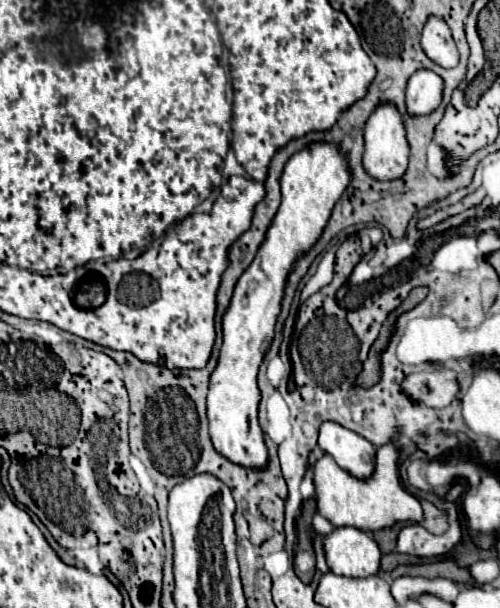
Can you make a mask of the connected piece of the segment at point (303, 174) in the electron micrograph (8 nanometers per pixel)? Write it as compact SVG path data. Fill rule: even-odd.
M312 142L296 152L282 172L282 204L266 232L266 240L258 250L250 268L240 276L232 302L224 314L224 344L220 348L218 366L210 376L208 390L208 422L214 448L228 460L246 468L264 468L268 450L264 434L258 426L260 390L256 384L258 366L274 338L274 324L280 314L284 282L292 264L320 238L330 212L342 192L348 188L352 170L348 158L338 144Z

